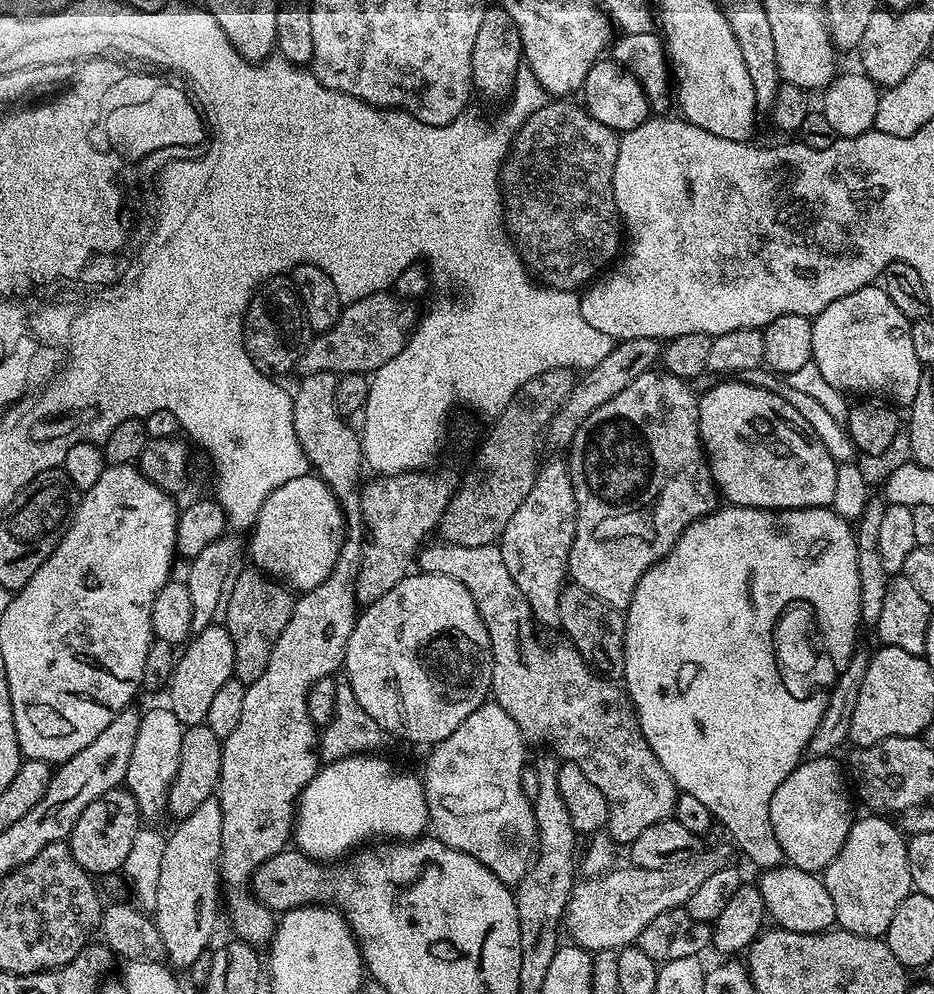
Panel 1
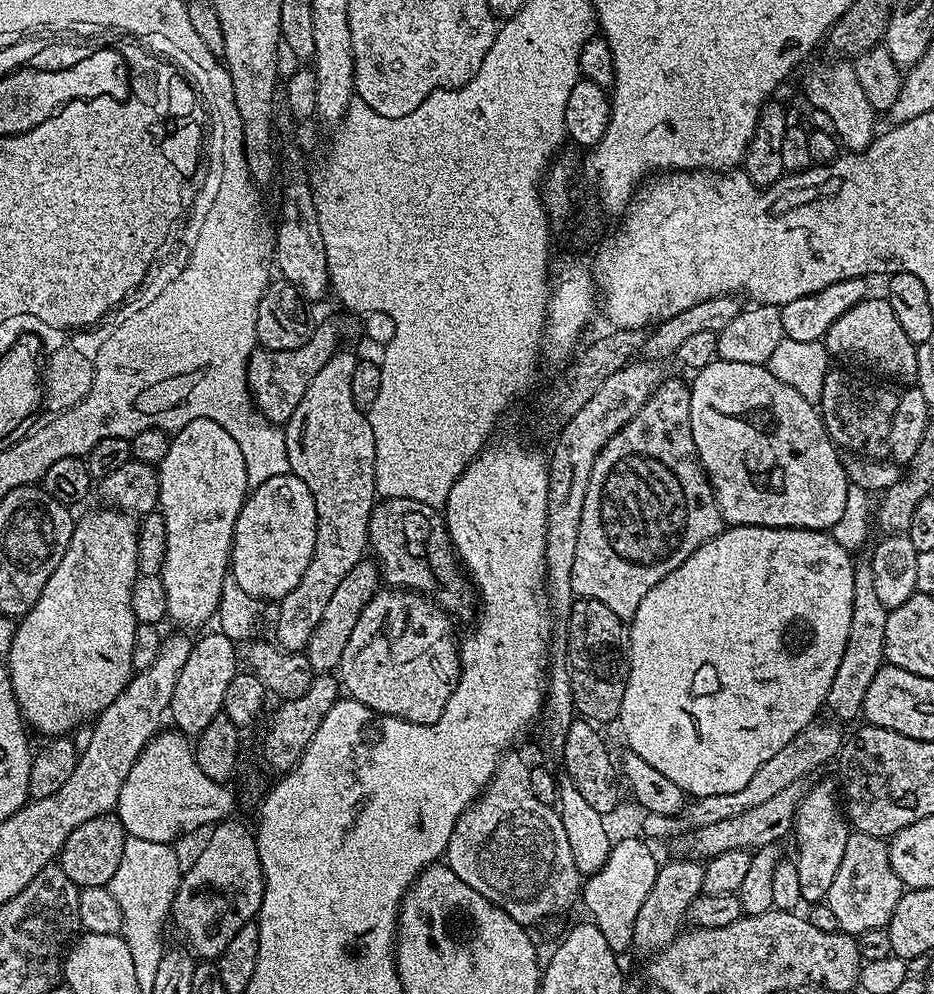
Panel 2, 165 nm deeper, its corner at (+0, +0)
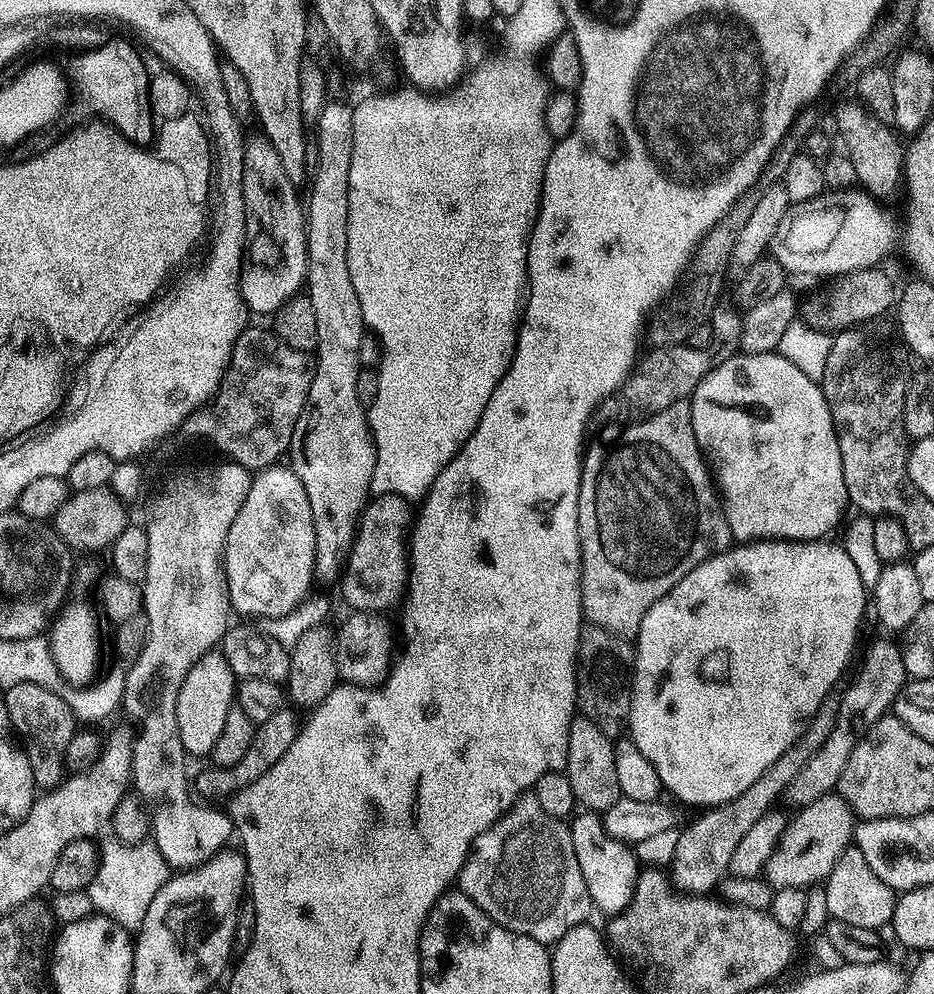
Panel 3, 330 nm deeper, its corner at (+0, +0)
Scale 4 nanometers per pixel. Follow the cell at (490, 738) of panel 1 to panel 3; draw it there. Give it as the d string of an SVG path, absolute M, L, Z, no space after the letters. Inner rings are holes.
M535 794L521 796L509 812L476 839L458 877L459 891L465 892L490 919L506 930L534 938L534 942L545 946L555 946L562 934L585 923L594 912L590 890L574 850L572 828L566 825L564 820L546 814Z

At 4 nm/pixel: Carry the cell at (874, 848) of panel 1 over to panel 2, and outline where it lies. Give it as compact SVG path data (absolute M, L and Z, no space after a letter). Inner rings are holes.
M849 831L846 850L843 851L838 872L826 899L834 918L838 918L839 931L858 938L870 930L887 929L894 914L894 906L898 906L905 891L904 883L898 874L894 874L894 866L890 866L887 843L879 836Z

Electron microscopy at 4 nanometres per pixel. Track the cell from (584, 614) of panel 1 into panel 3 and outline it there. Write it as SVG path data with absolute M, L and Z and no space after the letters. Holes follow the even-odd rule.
M585 626L580 630L580 649L576 652L576 702L579 711L602 734L606 734L614 742L621 739L629 731L630 702L632 701L632 674L636 671L636 650L625 637L615 636L601 628Z

